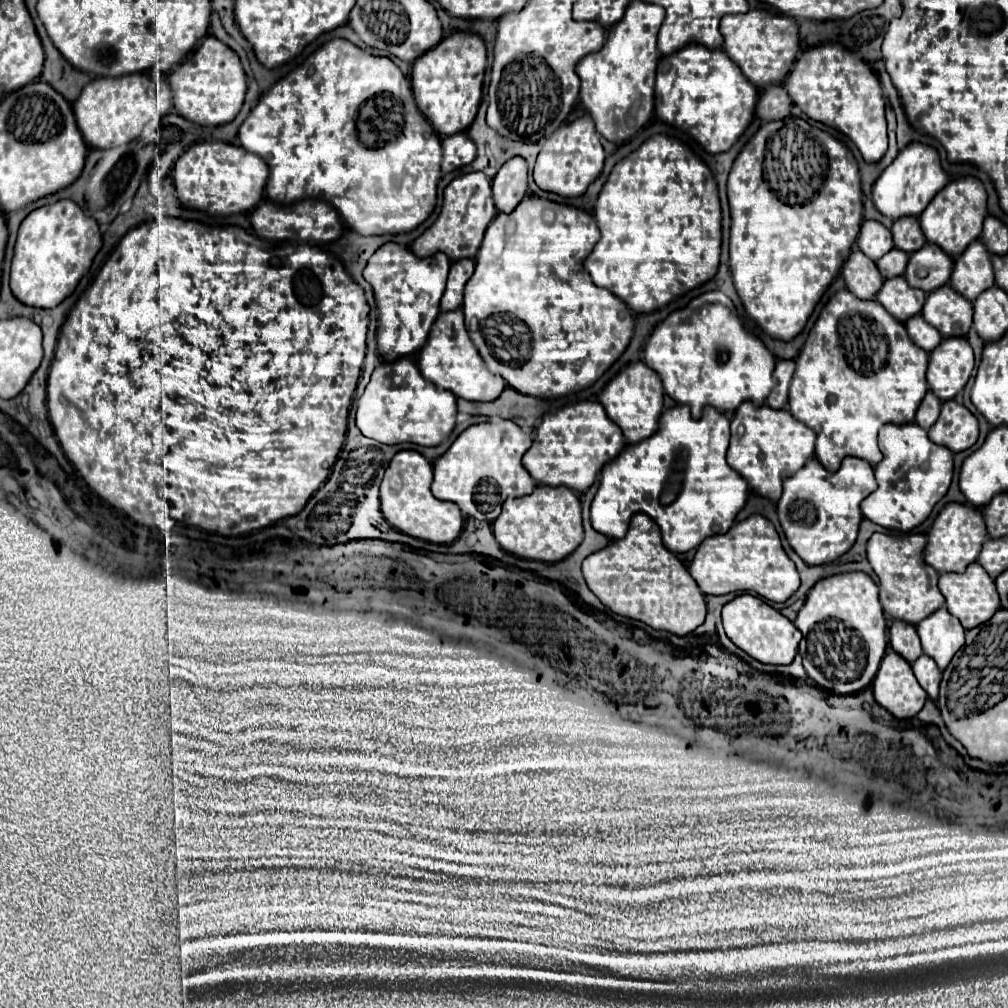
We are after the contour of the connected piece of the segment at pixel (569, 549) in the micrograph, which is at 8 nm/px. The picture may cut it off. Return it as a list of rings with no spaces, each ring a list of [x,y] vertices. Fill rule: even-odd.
[[[536,486],[536,490],[522,498],[508,498],[502,504],[502,514],[492,524],[494,536],[498,544],[526,560],[540,560],[540,562],[560,562],[568,554],[572,554],[580,542],[584,540],[582,528],[582,514],[580,514],[580,500],[574,492],[566,486]]]

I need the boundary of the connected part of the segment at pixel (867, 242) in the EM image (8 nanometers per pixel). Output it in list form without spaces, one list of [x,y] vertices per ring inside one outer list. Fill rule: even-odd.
[[[864,220],[862,222],[862,230],[860,230],[856,244],[874,262],[880,260],[886,252],[890,252],[894,248],[890,230],[876,220]]]

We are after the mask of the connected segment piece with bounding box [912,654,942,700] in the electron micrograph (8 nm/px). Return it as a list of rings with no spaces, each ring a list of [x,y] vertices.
[[[922,654],[916,662],[912,662],[912,670],[916,672],[916,678],[920,680],[920,684],[924,684],[924,690],[928,692],[928,696],[932,700],[938,698],[938,686],[940,686],[940,680],[942,680],[942,672],[938,670],[936,662]]]

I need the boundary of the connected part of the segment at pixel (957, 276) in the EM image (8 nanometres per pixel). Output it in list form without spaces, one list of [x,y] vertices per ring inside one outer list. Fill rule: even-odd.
[[[974,240],[956,260],[954,272],[950,276],[950,286],[960,292],[966,300],[976,300],[976,296],[994,286],[994,272],[990,254],[982,242]]]

